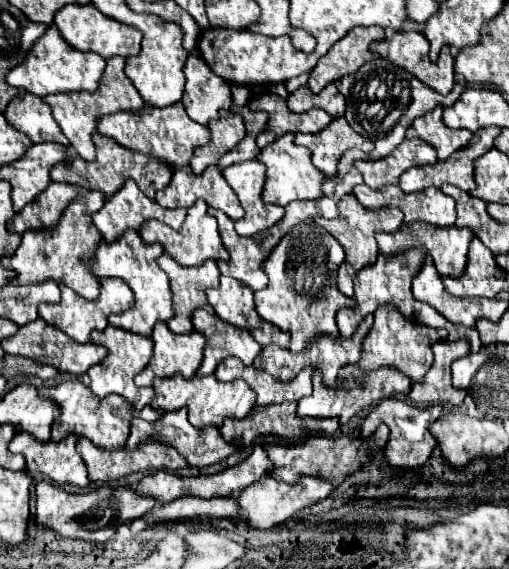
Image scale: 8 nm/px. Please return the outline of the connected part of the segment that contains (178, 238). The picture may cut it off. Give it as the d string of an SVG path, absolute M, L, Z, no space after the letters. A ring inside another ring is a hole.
M198 199L190 209L188 209L188 215L186 215L186 221L184 225L174 231L170 229L168 225L160 223L160 221L144 221L142 223L142 229L140 229L140 237L146 241L146 243L160 243L164 247L164 251L174 259L178 261L180 265L184 267L196 267L196 265L202 265L204 261L208 259L214 259L214 261L228 261L228 253L226 253L226 247L222 245L222 239L220 239L220 233L218 233L218 225L216 225L216 219L208 215L208 205L206 201Z

